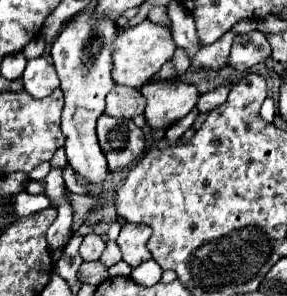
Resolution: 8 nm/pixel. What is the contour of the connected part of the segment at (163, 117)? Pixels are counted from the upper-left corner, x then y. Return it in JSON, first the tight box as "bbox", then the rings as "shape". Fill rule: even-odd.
{"bbox":[140,82,198,130],"shape":[[[148,82],[140,92],[146,98],[146,122],[154,130],[180,122],[196,106],[198,98],[198,90],[186,82]]]}

